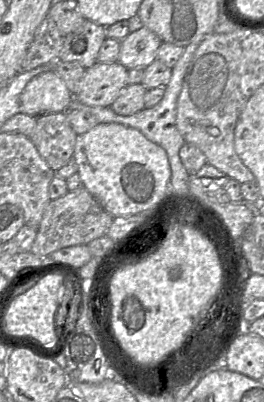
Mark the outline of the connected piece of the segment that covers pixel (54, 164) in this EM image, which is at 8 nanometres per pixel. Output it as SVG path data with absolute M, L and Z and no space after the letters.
M66 112L36 117L36 125L29 136L40 156L56 171L73 156L77 134L70 126Z

